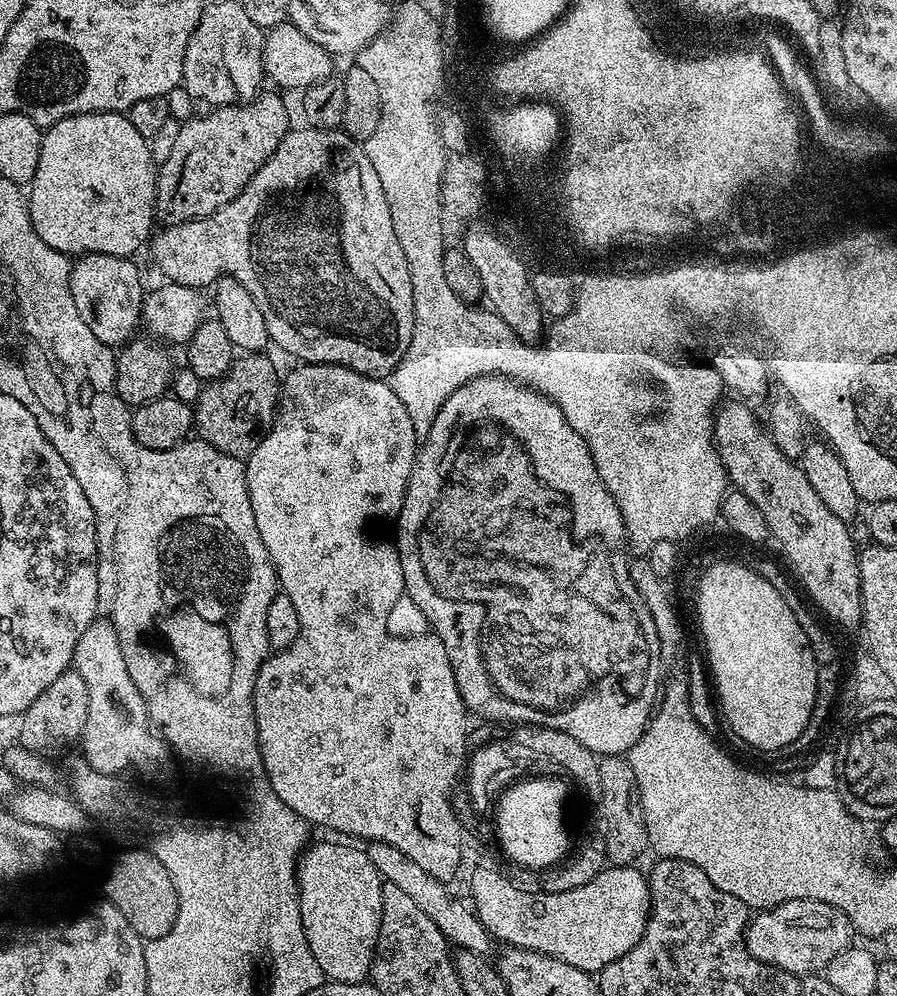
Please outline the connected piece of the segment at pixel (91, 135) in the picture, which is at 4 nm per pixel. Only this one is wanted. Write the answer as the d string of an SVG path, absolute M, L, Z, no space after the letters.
M87 112L47 125L42 154L38 154L38 170L26 192L30 222L38 238L69 258L87 256L89 252L135 257L135 252L149 243L154 232L158 168L155 163L152 165L148 148L149 141L134 130L127 115L118 112Z

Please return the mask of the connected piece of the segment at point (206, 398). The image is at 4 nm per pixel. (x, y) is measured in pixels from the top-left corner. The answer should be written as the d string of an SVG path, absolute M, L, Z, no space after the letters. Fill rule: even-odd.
M244 354L233 359L232 366L225 376L203 385L204 393L200 401L194 404L194 428L199 439L212 444L231 456L246 458L262 442L264 435L270 430L272 420L276 416L276 404L280 400L281 377L276 376L276 368L264 354Z

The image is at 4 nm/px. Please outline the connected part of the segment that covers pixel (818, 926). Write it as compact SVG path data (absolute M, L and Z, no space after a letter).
M791 900L757 911L746 933L748 949L754 958L763 964L775 964L782 971L801 978L807 977L807 972L823 973L830 961L853 943L852 936L854 929L846 914L817 900Z

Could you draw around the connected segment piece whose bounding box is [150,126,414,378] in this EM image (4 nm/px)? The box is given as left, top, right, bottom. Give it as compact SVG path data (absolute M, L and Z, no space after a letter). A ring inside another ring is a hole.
M303 126L289 131L280 141L274 154L250 178L250 182L226 206L199 220L187 220L181 224L170 224L161 227L151 237L150 249L156 264L165 272L169 281L187 288L201 290L215 285L221 275L232 276L246 290L250 290L250 298L258 302L258 310L262 310L262 318L266 318L268 339L277 344L284 352L297 356L297 361L305 364L337 364L346 366L358 374L377 378L391 377L398 366L402 354L406 354L406 346L410 346L410 338L414 334L414 290L410 286L410 270L406 266L406 254L402 254L402 246L398 246L398 234L394 234L394 222L390 218L390 206L386 202L386 194L382 190L382 182L378 182L378 170L365 154L363 147L343 130L330 128L314 128Z

